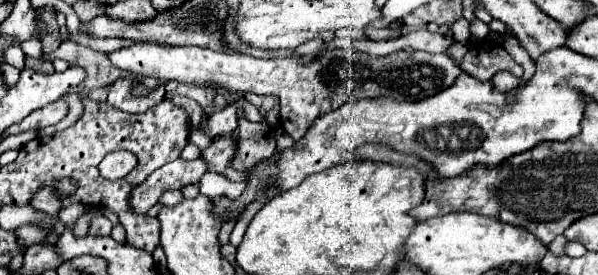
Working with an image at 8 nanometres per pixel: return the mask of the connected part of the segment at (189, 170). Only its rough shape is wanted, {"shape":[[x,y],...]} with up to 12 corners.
{"shape":[[202,157],[176,159],[132,191],[134,209],[146,213],[164,191],[196,185]]}

